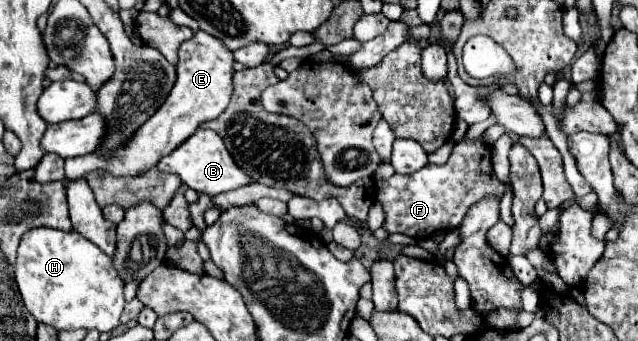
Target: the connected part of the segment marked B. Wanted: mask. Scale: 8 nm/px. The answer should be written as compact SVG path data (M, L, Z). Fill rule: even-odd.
M198 128L182 146L178 146L172 154L168 154L166 158L162 158L158 162L158 170L164 170L164 172L172 172L172 174L178 174L180 180L196 190L198 194L206 194L206 196L216 196L216 194L222 194L226 190L236 190L240 186L246 186L246 184L252 184L254 180L244 174L234 158L228 154L226 146L224 146L224 140L214 132L214 130L202 130Z

